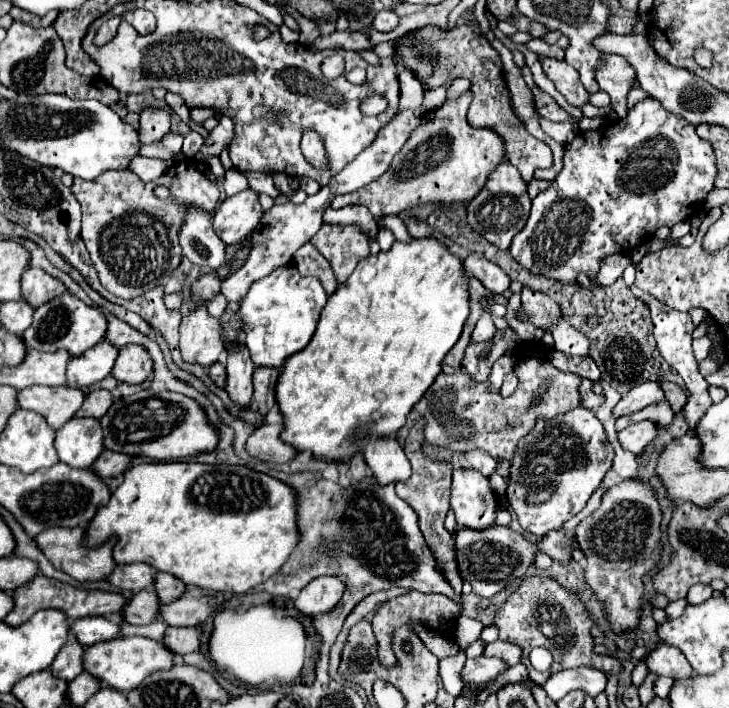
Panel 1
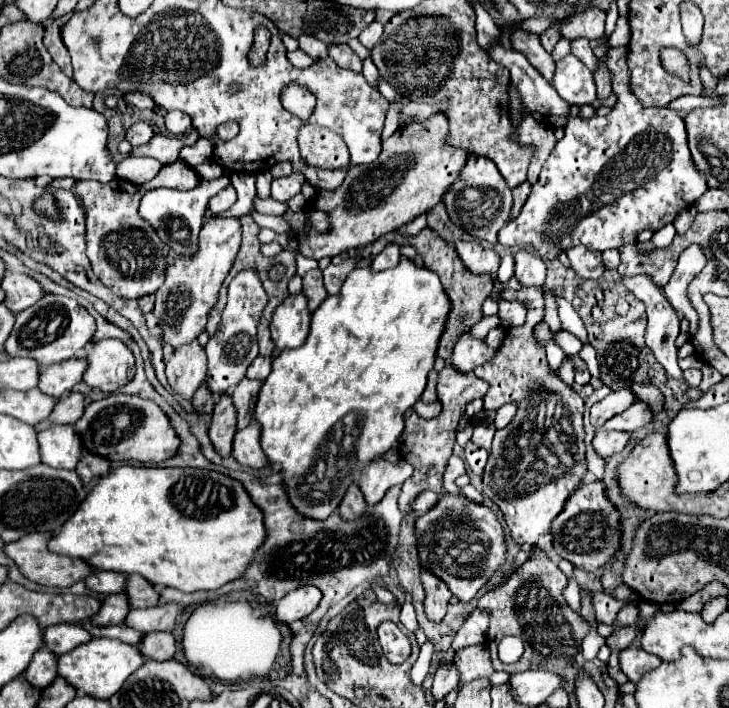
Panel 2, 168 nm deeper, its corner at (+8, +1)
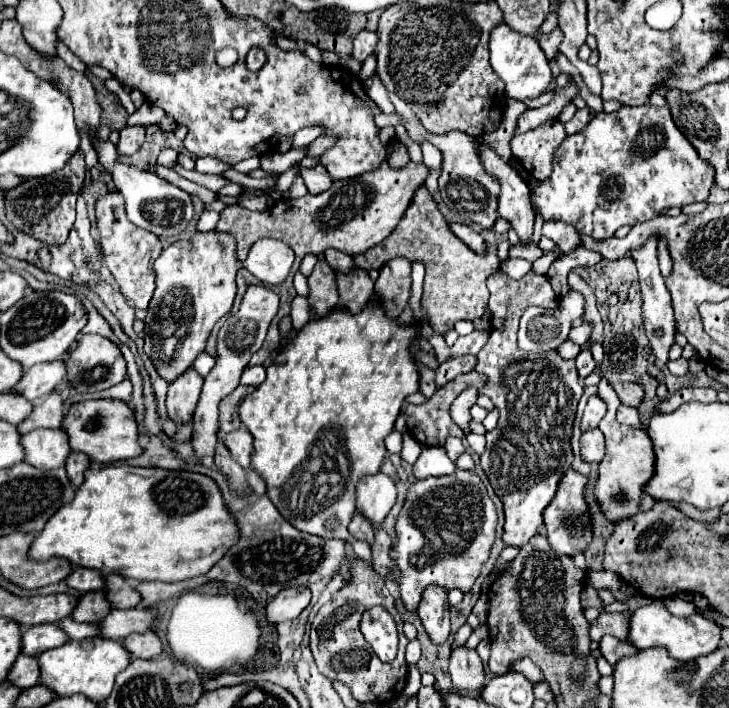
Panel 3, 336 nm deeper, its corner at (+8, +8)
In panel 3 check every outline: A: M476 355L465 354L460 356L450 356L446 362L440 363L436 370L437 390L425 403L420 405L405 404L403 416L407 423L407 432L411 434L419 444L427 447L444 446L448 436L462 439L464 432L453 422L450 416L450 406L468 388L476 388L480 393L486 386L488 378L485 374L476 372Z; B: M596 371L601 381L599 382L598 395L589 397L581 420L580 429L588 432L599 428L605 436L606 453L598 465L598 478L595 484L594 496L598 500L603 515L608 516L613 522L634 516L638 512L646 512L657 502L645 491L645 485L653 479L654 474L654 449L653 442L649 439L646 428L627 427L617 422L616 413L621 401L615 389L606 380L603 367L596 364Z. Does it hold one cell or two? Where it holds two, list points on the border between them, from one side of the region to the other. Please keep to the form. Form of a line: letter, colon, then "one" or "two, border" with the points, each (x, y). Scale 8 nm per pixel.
A: two, border (474, 370), (459, 373), (453, 379), (438, 387)
B: two, border (597, 395), (606, 404), (606, 411), (599, 420), (598, 426)

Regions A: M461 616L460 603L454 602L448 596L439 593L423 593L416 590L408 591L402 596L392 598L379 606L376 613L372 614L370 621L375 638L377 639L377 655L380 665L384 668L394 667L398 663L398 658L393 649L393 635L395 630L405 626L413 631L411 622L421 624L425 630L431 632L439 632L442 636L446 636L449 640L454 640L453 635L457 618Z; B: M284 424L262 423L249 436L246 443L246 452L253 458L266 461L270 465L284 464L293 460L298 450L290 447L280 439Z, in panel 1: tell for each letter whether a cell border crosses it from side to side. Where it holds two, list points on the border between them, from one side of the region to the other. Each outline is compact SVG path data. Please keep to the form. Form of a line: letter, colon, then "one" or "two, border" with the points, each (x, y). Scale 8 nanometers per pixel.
A: one
B: one

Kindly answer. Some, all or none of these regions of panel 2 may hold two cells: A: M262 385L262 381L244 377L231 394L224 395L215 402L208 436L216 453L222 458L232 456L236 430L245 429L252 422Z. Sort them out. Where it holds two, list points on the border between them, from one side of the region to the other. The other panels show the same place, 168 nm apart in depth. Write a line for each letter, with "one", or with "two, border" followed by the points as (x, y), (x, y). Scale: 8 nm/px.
A: two, border (230, 394), (229, 397), (235, 410), (236, 429)

